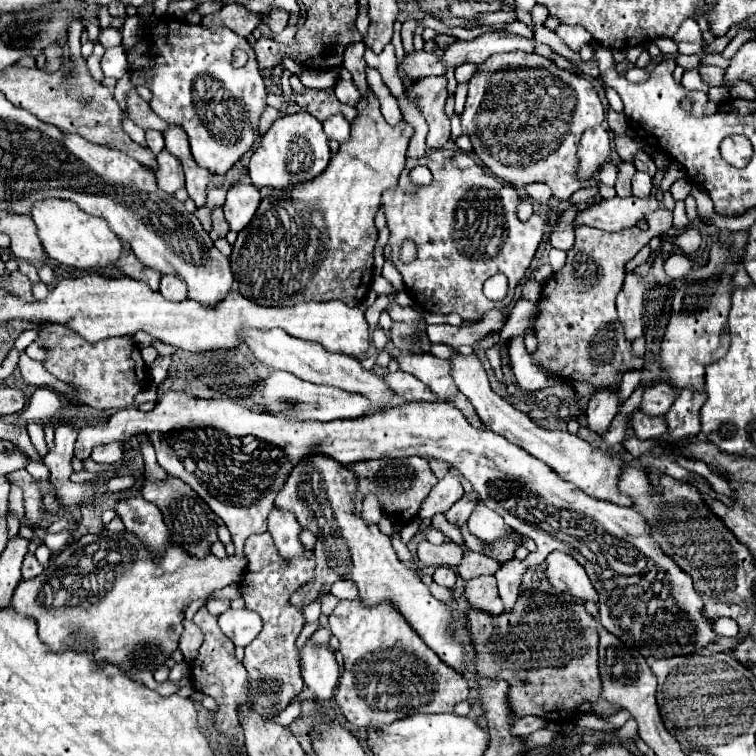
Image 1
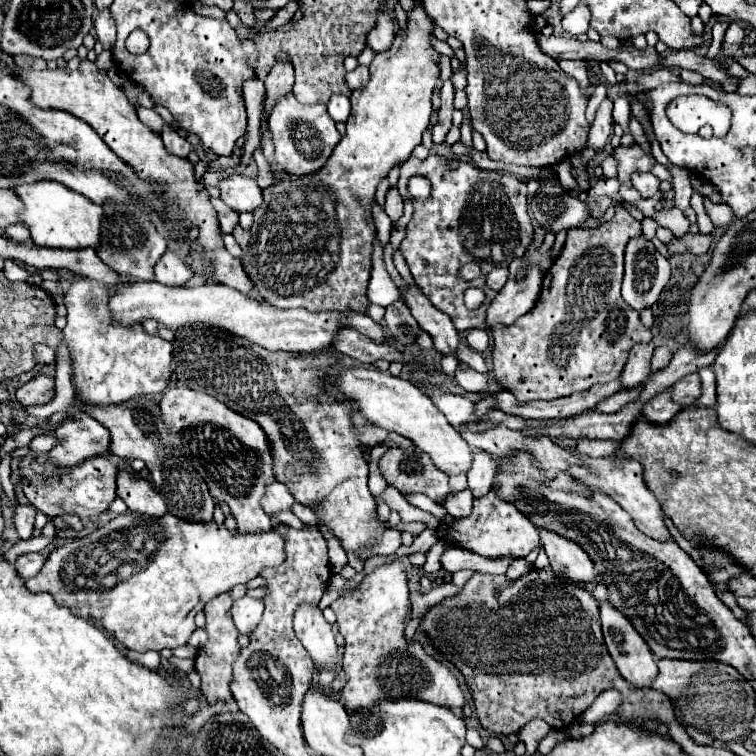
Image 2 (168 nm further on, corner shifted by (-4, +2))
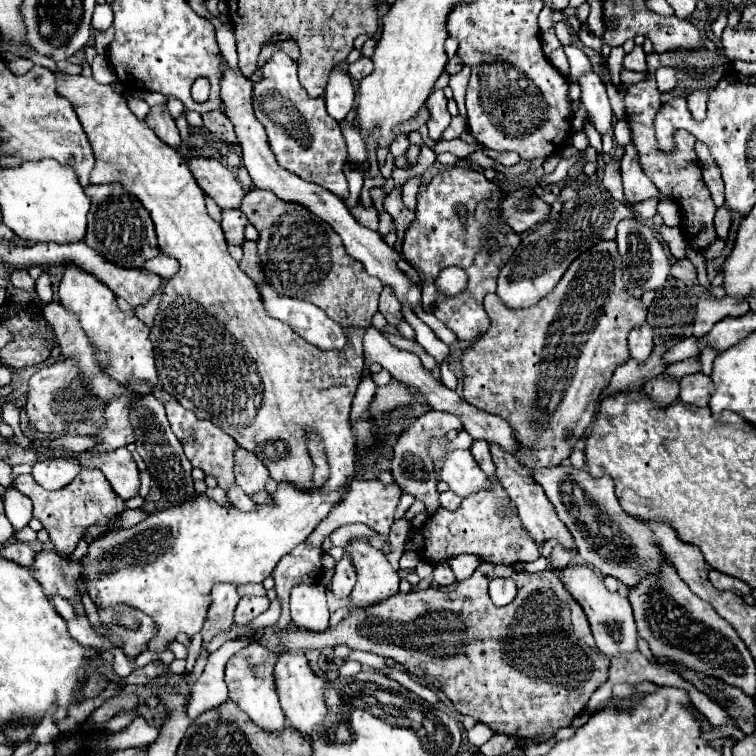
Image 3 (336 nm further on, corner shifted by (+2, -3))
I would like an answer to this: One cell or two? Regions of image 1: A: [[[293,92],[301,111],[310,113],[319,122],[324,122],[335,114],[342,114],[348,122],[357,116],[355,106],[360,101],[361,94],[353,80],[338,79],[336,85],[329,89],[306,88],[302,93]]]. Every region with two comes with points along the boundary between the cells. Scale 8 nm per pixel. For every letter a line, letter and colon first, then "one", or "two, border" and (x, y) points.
A: two, border (333, 88), (334, 95), (342, 103), (354, 106)

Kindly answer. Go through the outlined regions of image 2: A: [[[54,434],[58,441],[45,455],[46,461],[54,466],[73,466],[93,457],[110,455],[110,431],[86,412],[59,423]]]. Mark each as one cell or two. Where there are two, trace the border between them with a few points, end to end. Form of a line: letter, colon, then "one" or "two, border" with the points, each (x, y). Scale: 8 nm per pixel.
A: one

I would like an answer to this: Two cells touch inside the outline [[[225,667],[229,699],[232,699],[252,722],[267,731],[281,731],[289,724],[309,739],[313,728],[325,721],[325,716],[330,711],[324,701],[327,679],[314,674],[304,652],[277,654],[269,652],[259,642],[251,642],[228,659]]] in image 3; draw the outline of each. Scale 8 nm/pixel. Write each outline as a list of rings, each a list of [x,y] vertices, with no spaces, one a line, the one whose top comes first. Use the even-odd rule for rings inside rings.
[[[251,642],[228,659],[225,666],[225,681],[229,699],[232,699],[252,722],[259,724],[267,731],[281,731],[288,725],[286,715],[280,708],[273,681],[273,668],[277,655],[277,653],[269,652],[259,642]]]
[[[289,652],[278,654],[273,668],[273,681],[279,699],[280,708],[286,715],[287,723],[298,729],[305,738],[309,739],[313,728],[325,721],[330,709],[324,701],[324,690],[327,679],[314,674],[304,652]]]

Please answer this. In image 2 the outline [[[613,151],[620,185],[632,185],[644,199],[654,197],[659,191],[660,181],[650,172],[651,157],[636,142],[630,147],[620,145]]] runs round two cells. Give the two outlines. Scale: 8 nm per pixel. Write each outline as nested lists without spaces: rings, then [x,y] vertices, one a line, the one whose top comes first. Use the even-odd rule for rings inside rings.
[[[634,142],[632,146],[622,145],[613,149],[617,163],[617,179],[620,185],[631,185],[631,177],[635,172],[650,172],[651,157]]]
[[[635,172],[631,177],[631,185],[644,199],[648,199],[659,191],[660,181],[651,172]]]

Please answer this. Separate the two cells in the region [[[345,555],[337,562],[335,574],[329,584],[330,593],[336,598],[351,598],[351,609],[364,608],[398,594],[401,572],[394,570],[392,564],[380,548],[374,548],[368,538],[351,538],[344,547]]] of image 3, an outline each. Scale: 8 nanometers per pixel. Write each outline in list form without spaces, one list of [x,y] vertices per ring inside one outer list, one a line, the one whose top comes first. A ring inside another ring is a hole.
[[[360,536],[351,538],[344,551],[357,576],[350,593],[351,609],[368,607],[398,594],[402,574],[394,570],[382,549],[374,548],[368,538]]]
[[[344,555],[335,567],[335,574],[329,584],[330,593],[336,598],[348,598],[357,582],[356,571],[347,555]]]

